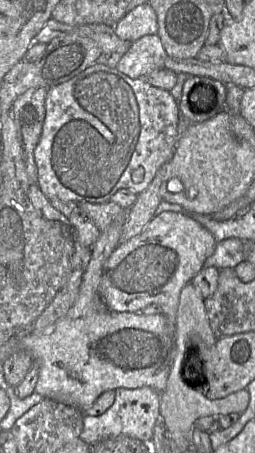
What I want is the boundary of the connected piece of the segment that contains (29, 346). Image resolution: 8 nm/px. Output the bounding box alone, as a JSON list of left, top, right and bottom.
[19,211,175,414]

